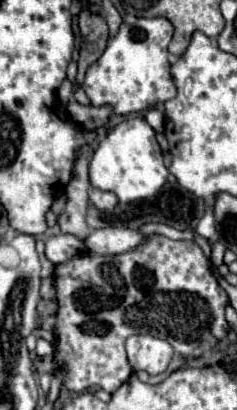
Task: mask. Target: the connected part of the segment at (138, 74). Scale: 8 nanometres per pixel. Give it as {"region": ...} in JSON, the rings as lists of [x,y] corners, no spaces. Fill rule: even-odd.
{"region":[[[138,17],[132,23],[122,23],[118,33],[108,39],[108,47],[102,57],[86,71],[82,89],[88,95],[90,103],[94,107],[110,105],[116,115],[128,115],[142,113],[156,107],[158,103],[166,103],[168,99],[176,97],[176,83],[172,81],[168,59],[172,33],[174,25],[166,17]]]}

